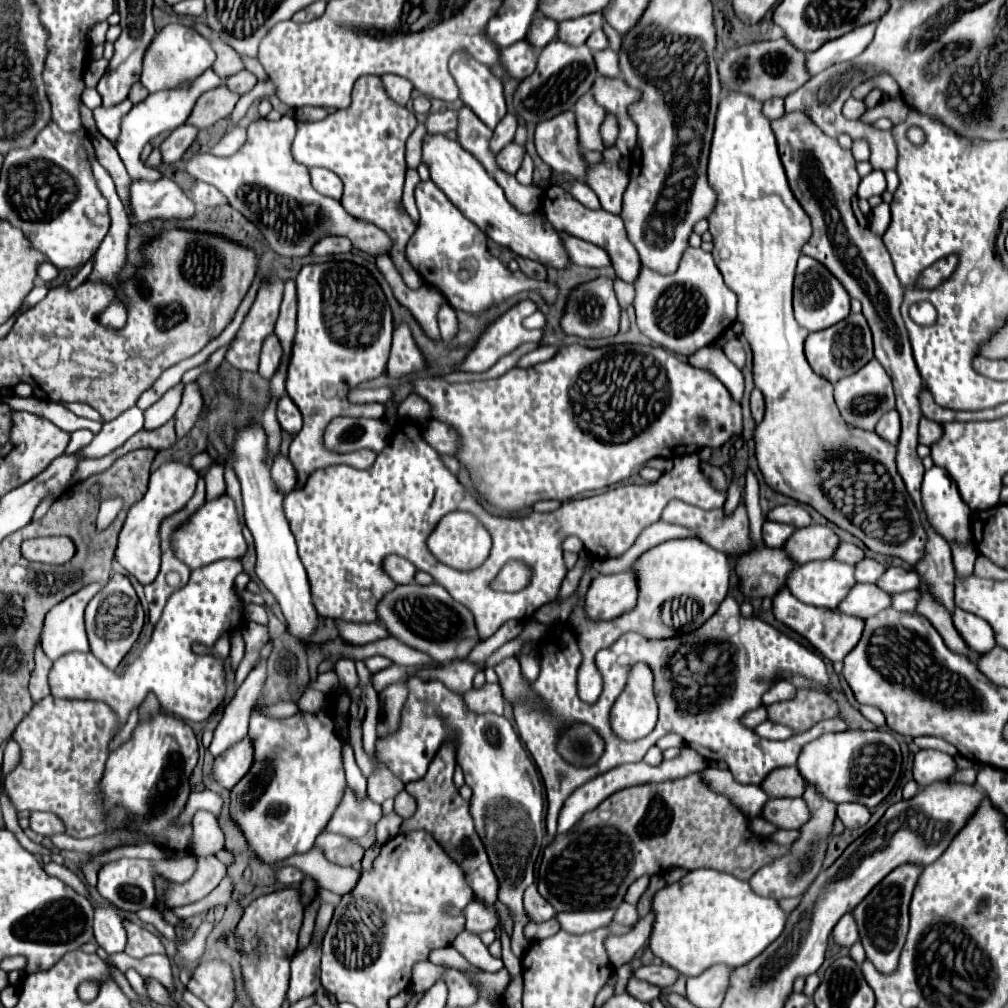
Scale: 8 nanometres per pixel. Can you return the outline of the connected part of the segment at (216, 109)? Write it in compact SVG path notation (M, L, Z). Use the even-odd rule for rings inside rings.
M218 86L214 90L208 90L206 94L202 94L192 110L192 114L188 116L186 124L192 124L198 130L210 128L212 124L216 124L222 118L228 118L238 102L238 94L232 94L226 86Z

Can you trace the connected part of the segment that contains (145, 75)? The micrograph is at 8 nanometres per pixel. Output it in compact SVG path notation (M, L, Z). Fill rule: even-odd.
M168 24L164 26L148 44L142 60L142 74L140 82L148 88L148 92L160 92L176 88L184 82L196 80L204 70L208 70L214 62L216 54L210 46L210 42L200 36L194 28L182 26L182 24Z

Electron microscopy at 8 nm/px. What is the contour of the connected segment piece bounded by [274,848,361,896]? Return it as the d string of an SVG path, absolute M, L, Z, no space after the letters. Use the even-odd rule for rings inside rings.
M312 848L306 854L300 856L292 856L286 858L284 862L276 864L274 870L282 868L282 866L294 866L298 870L302 870L306 876L314 878L320 886L336 892L336 894L346 894L348 890L352 890L352 886L356 886L360 878L361 871L356 871L352 867L334 866L330 862L326 862L323 852L318 848Z

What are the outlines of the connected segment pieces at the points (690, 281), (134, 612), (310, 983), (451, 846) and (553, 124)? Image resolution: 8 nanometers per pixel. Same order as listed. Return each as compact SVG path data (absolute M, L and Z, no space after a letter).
M686 248L678 270L668 276L642 266L634 288L634 308L640 332L656 346L676 354L690 356L692 352L710 346L732 326L732 322L736 322L736 294L724 284L712 254L702 248Z
M114 574L110 582L88 602L86 606L86 634L90 640L90 652L110 670L114 670L128 650L138 640L144 626L142 604L130 584L122 574Z
M322 942L308 944L304 950L298 950L292 958L292 978L288 990L288 1002L296 1002L304 996L314 994L320 984L320 956Z
M444 744L436 758L432 760L426 776L422 780L416 780L412 784L406 784L406 792L410 792L416 800L418 800L418 810L412 818L402 822L402 832L410 832L410 830L428 830L438 844L446 850L446 854L458 862L458 866L464 870L468 884L474 888L478 898L484 898L486 902L496 902L498 900L498 878L490 866L488 854L484 850L482 840L478 838L476 830L474 830L474 822L472 816L468 812L468 802L460 798L454 782L452 782L452 774L456 768L456 760L454 760L454 746L452 744Z
M574 112L544 120L536 126L534 144L538 156L556 172L568 172L578 180L584 178L586 162L580 156Z

